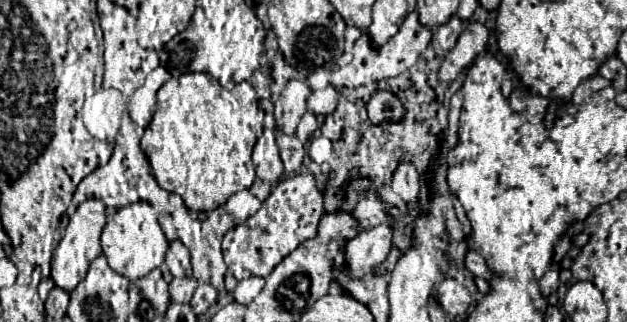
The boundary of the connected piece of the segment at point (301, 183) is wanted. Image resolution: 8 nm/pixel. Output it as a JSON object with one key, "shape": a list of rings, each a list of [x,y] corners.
{"shape":[[[299,173],[273,185],[271,195],[263,201],[261,209],[245,223],[235,225],[223,237],[223,259],[231,275],[239,281],[253,275],[265,277],[283,257],[297,249],[301,241],[313,239],[317,235],[317,225],[323,213],[323,195],[313,173]]]}

